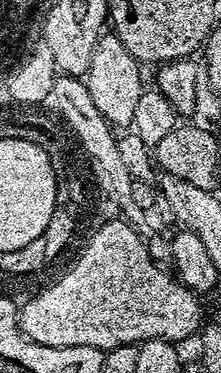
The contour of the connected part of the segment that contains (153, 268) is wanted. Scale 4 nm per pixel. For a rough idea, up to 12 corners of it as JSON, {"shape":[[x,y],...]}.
{"shape":[[123,218],[18,312],[44,346],[202,327],[201,297]]}

